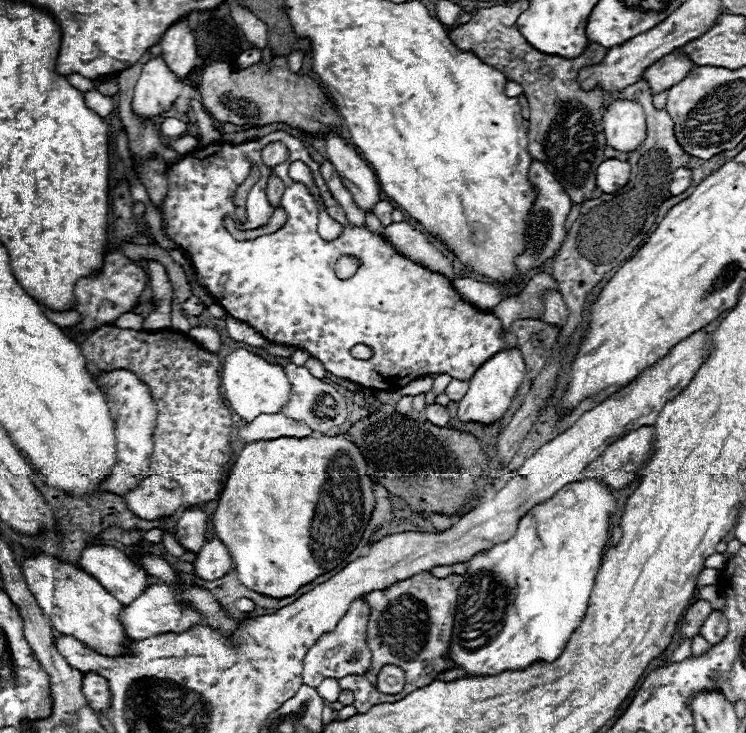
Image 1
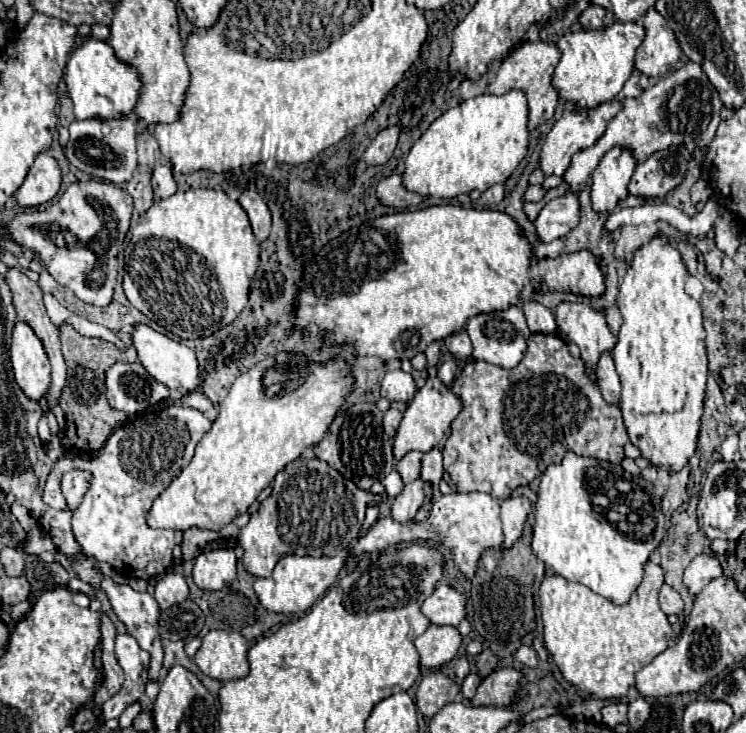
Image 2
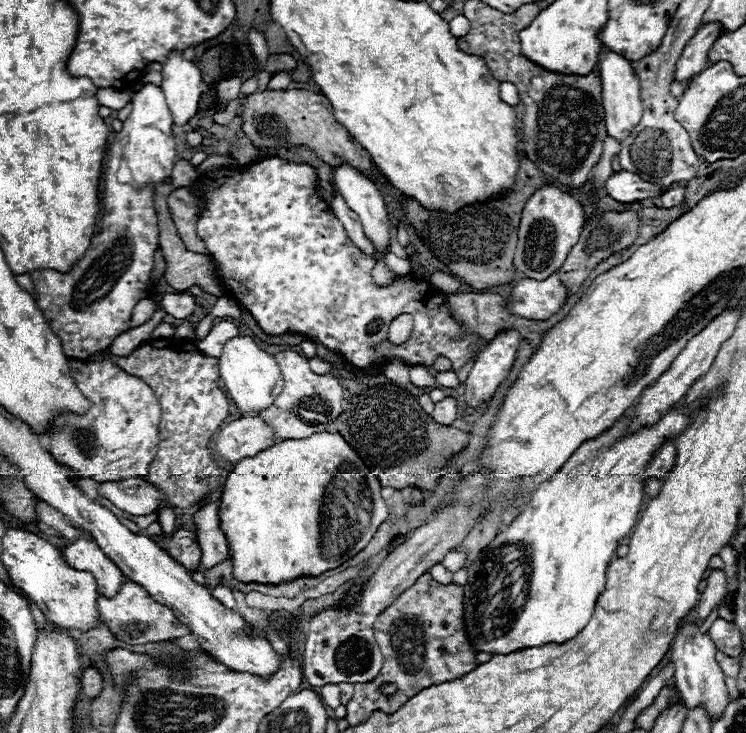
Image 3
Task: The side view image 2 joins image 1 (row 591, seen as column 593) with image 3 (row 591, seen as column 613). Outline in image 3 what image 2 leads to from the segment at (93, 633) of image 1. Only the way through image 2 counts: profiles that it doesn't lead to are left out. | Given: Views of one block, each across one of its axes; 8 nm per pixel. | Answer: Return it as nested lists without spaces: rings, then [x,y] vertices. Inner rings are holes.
[[[6,530],[2,564],[12,582],[38,604],[38,608],[44,612],[50,624],[70,632],[74,630],[86,632],[102,622],[96,606],[100,592],[96,588],[94,576],[90,572],[80,572],[70,568],[62,552],[54,544],[26,530]]]

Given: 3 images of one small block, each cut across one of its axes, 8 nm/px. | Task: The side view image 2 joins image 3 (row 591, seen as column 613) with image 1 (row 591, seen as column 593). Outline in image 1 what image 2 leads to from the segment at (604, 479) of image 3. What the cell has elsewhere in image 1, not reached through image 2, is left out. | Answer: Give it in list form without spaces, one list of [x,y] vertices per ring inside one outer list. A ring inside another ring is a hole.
[[[586,478],[582,482],[574,482],[564,486],[554,498],[546,500],[544,504],[534,506],[532,510],[528,510],[518,526],[516,532],[510,540],[506,542],[498,542],[494,544],[490,550],[476,554],[470,562],[468,562],[468,570],[466,570],[466,580],[458,590],[458,606],[456,606],[456,616],[454,616],[454,628],[452,628],[452,640],[450,640],[450,660],[454,662],[456,668],[464,670],[466,676],[492,676],[492,674],[500,674],[500,672],[514,672],[514,670],[526,670],[528,666],[532,666],[534,662],[554,662],[562,650],[566,648],[572,632],[578,628],[580,620],[584,618],[586,606],[588,606],[588,598],[594,586],[594,576],[600,568],[600,558],[604,552],[604,544],[608,540],[608,524],[610,524],[610,516],[616,510],[616,500],[612,498],[608,486],[596,478]]]

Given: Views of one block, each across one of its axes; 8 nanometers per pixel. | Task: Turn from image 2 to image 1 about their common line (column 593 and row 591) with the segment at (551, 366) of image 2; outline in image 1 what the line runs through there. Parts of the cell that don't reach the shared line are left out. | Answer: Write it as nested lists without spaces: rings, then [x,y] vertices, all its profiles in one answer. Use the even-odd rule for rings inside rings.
[[[418,572],[386,590],[376,590],[364,596],[366,604],[370,606],[366,644],[372,652],[372,664],[366,674],[354,674],[338,680],[342,690],[350,690],[354,694],[352,706],[358,710],[358,714],[368,712],[368,708],[374,704],[398,702],[416,688],[428,686],[438,672],[452,668],[452,662],[448,660],[448,644],[452,638],[452,616],[456,612],[458,588],[462,582],[462,574],[434,578],[430,572]],[[384,664],[396,664],[406,672],[406,686],[400,694],[388,696],[378,692],[376,676]]]

